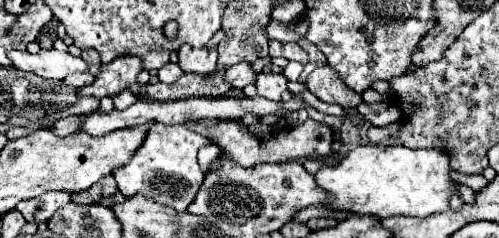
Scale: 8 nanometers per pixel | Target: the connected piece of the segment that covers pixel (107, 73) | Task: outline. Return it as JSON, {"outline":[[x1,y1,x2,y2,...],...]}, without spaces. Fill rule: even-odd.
{"outline":[[131,54,119,56,111,64,103,64,95,82,91,86,79,88,77,94,95,96,95,98,103,98,103,96,113,98,119,92,123,92,127,86,137,82,139,72,143,72,143,60,139,56,131,56]]}

